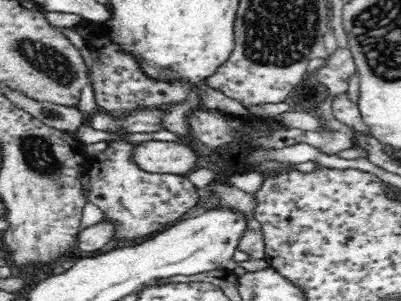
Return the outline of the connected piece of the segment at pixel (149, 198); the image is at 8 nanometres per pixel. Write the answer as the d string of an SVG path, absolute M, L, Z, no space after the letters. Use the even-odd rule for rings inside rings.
M124 140L105 141L107 149L88 163L90 201L102 211L104 221L114 226L112 240L135 242L155 232L162 233L170 225L185 218L196 209L201 190L183 175L153 174L135 166L129 158L135 144Z

